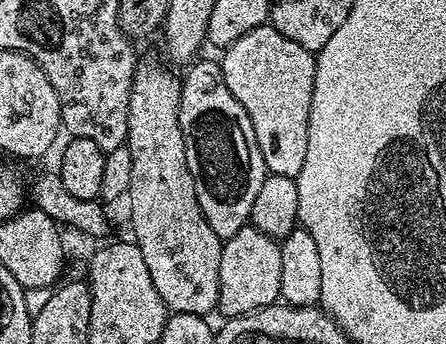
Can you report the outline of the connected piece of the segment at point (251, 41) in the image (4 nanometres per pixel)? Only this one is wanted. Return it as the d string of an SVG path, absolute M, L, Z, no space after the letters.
M270 26L249 30L222 53L225 86L245 106L268 173L298 177L309 146L309 110L313 102L316 57Z

